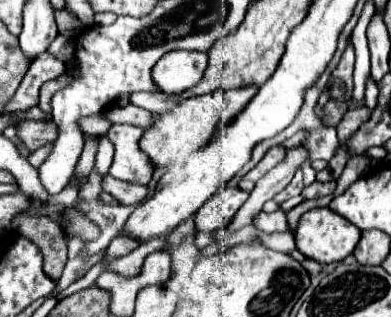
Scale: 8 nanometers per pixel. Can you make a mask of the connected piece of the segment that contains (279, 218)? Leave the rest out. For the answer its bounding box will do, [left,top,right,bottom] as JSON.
[254,210,288,232]

